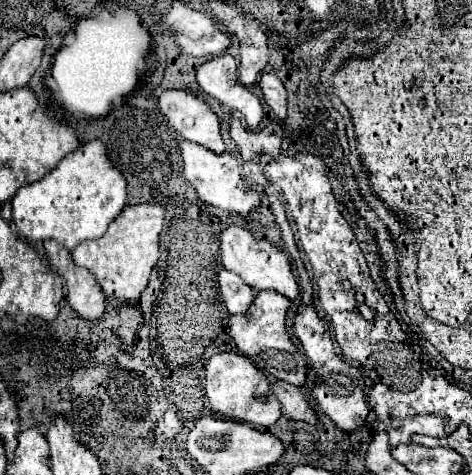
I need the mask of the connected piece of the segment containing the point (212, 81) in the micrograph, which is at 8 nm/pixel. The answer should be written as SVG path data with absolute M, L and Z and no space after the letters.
M225 53L205 61L197 69L197 83L219 103L239 111L251 129L255 129L265 119L265 109L257 95L239 81L237 61L231 55Z

